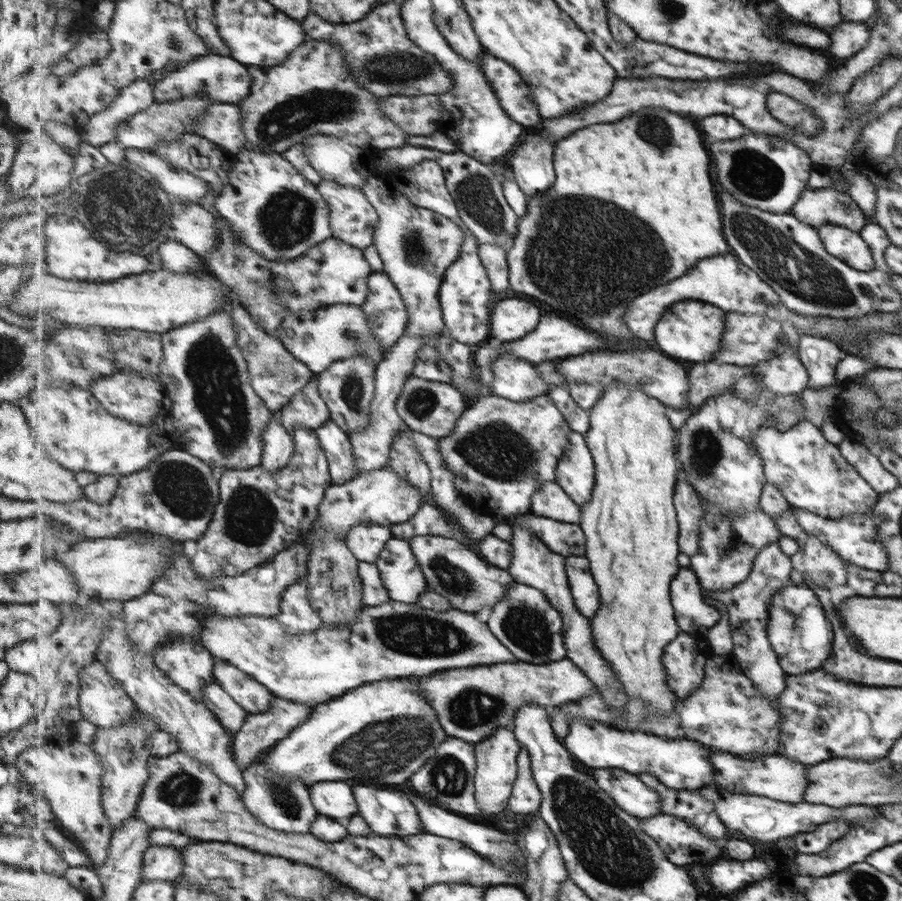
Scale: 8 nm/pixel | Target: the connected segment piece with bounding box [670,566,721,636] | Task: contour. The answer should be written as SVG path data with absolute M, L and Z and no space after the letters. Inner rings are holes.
M689 566L680 569L672 581L671 596L681 631L692 635L701 635L705 630L717 624L721 614L717 608L709 608L703 604L698 574Z

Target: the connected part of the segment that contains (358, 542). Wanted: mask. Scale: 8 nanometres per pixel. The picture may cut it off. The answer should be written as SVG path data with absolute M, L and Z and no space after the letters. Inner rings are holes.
M369 521L354 526L345 541L360 562L376 563L387 542L394 536L392 526Z

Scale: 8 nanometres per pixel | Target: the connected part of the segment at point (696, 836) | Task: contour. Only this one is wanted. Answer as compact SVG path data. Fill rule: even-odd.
M659 813L657 816L642 819L641 821L643 830L651 836L651 838L657 840L659 847L663 848L663 851L666 852L667 858L677 866L690 867L695 863L704 863L704 860L709 860L709 858L717 856L717 850L724 848L724 842L727 838L741 838L737 832L732 832L732 830L725 828L722 838L711 840L703 836L698 826L695 826L692 822L688 822L688 820L684 818L679 818L672 814Z

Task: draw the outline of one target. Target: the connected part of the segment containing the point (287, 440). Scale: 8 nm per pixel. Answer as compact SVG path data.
M273 418L264 434L264 441L263 468L277 472L290 464L296 451L294 433L291 430Z

